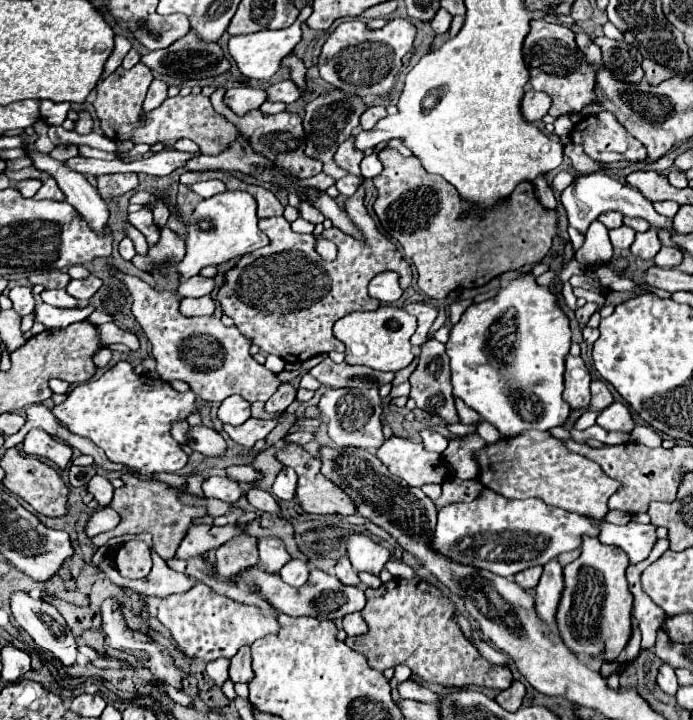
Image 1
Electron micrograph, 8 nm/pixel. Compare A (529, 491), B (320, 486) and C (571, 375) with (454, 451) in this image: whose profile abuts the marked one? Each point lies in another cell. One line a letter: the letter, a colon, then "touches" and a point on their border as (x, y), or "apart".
A: touches (476, 460)
B: apart
C: apart

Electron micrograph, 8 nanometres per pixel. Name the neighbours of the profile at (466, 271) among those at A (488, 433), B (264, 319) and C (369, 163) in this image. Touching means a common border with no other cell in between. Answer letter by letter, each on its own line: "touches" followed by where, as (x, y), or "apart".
A: apart
B: touches (402, 252)
C: touches (380, 161)

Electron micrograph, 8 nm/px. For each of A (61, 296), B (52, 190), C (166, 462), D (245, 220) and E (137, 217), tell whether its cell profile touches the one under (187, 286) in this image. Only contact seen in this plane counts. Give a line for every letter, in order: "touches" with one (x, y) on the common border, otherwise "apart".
A: apart
B: apart
C: apart
D: touches (191, 277)
E: apart

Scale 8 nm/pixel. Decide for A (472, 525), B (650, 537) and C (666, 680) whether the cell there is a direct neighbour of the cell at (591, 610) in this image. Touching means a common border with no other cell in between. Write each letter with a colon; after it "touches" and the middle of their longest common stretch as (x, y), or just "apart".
A: touches (587, 536)
B: touches (616, 547)
C: apart

